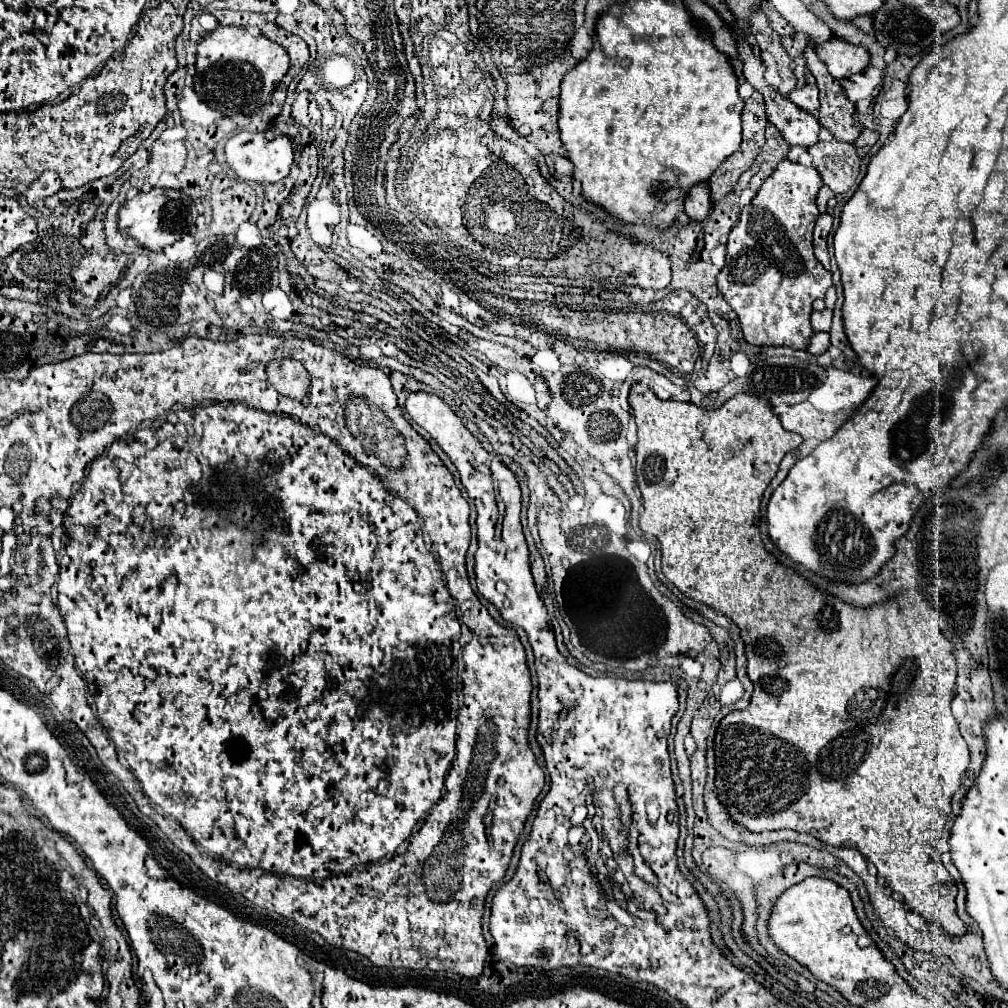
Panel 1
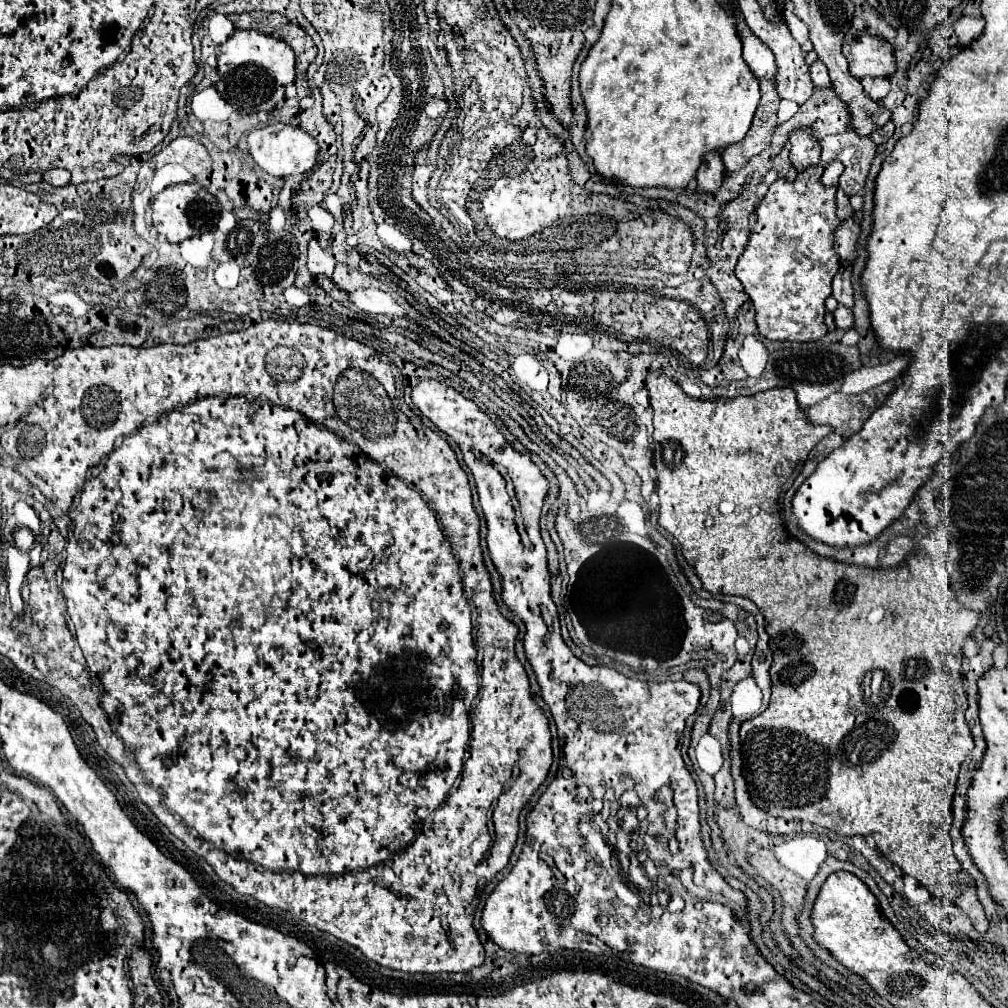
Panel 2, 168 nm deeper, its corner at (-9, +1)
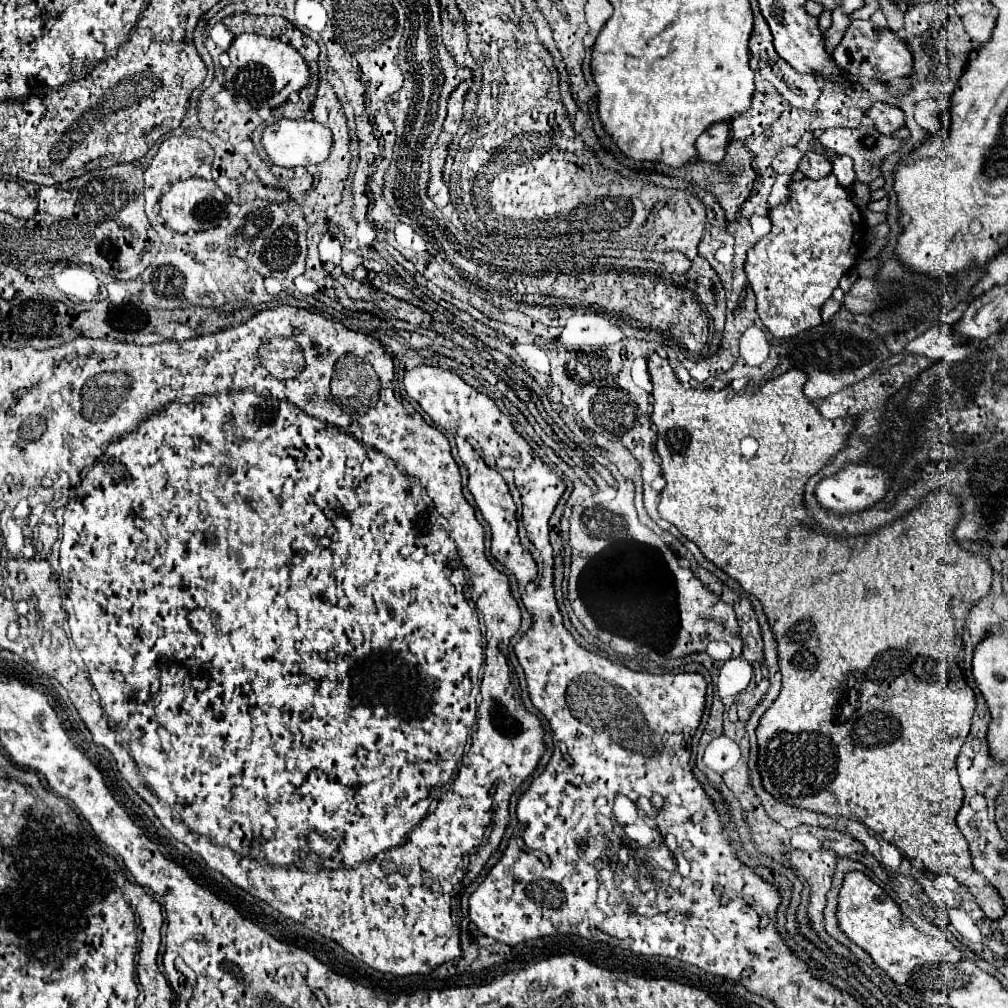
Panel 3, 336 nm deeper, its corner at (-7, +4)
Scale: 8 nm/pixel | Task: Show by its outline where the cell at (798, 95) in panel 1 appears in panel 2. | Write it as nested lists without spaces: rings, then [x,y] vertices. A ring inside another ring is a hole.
[[[817,60],[815,64],[811,64],[809,70],[811,70],[811,80],[813,80],[815,88],[823,88],[823,90],[831,88],[831,80],[829,80],[827,68],[825,68],[825,64],[821,60]]]

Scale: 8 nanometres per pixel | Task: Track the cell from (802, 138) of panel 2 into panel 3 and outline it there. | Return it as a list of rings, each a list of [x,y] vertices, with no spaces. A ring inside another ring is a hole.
[[[807,151],[799,163],[799,171],[803,171],[809,179],[821,179],[831,173],[831,161],[815,151]]]

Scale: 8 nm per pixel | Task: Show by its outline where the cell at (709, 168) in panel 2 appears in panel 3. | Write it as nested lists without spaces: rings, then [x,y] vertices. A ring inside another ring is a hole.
[[[713,123],[713,127],[709,127],[709,131],[705,131],[695,143],[699,159],[709,163],[719,163],[725,155],[727,139],[729,139],[729,125]]]

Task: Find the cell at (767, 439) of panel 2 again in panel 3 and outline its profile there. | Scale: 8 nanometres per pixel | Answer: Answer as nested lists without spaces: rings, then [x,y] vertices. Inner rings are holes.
[[[653,353],[651,357],[649,357],[649,373],[651,373],[651,381],[653,381],[653,397],[655,397],[655,401],[653,401],[653,413],[651,413],[651,421],[657,425],[657,451],[659,451],[659,457],[661,457],[661,469],[663,469],[663,477],[667,479],[667,487],[661,491],[661,503],[659,503],[659,515],[661,515],[661,519],[665,519],[665,521],[669,521],[669,523],[673,523],[689,541],[693,541],[699,549],[701,549],[701,553],[709,559],[709,561],[713,561],[717,567],[721,567],[727,575],[731,575],[735,581],[739,581],[739,585],[747,591],[747,593],[751,593],[751,595],[755,595],[759,601],[761,601],[761,605],[763,605],[763,611],[765,611],[765,615],[767,615],[767,619],[769,619],[769,625],[771,625],[771,629],[773,629],[773,633],[775,633],[775,639],[777,639],[777,649],[779,649],[779,665],[781,665],[781,673],[783,673],[783,687],[781,687],[781,693],[779,693],[779,697],[775,699],[775,703],[771,705],[771,709],[763,715],[763,719],[759,721],[759,727],[757,727],[757,739],[759,739],[759,773],[763,775],[763,787],[775,797],[775,799],[781,799],[781,801],[785,801],[785,803],[789,803],[789,805],[795,805],[795,807],[803,807],[803,809],[811,809],[811,811],[817,811],[817,813],[827,813],[827,815],[839,815],[839,817],[847,817],[847,815],[857,815],[857,811],[849,811],[849,803],[837,803],[837,795],[869,795],[869,799],[877,799],[877,807],[873,807],[873,803],[857,803],[857,807],[865,807],[865,811],[861,811],[861,821],[871,829],[871,831],[875,831],[875,833],[879,833],[883,839],[887,839],[889,843],[893,843],[905,857],[909,857],[909,859],[921,859],[923,863],[925,863],[925,871],[931,871],[931,873],[949,873],[949,875],[953,875],[959,883],[965,883],[967,887],[969,887],[969,891],[975,895],[975,899],[977,899],[977,903],[981,905],[981,909],[985,911],[985,915],[989,917],[989,919],[999,919],[999,917],[1003,917],[1005,915],[1005,907],[1003,907],[1003,899],[1001,899],[1001,895],[997,895],[997,889],[991,885],[991,883],[985,883],[985,879],[981,877],[981,875],[977,875],[977,871],[973,871],[973,863],[971,863],[971,855],[969,855],[969,847],[967,847],[967,843],[965,843],[965,837],[961,835],[961,831],[957,829],[956,825],[956,815],[957,811],[961,809],[961,803],[963,803],[963,787],[961,787],[961,783],[959,783],[959,775],[957,775],[957,767],[955,767],[955,759],[957,759],[957,755],[959,755],[959,751],[961,751],[961,745],[965,743],[965,737],[967,737],[967,733],[969,733],[969,727],[971,727],[971,717],[973,717],[973,713],[975,713],[975,707],[977,707],[977,699],[975,699],[975,691],[971,689],[971,685],[967,683],[967,679],[965,679],[965,675],[963,675],[963,669],[961,669],[961,661],[959,661],[959,653],[963,651],[963,641],[961,641],[961,635],[963,635],[963,625],[965,625],[965,617],[967,617],[967,613],[969,613],[969,609],[975,605],[975,603],[979,603],[979,599],[981,597],[985,597],[987,593],[989,593],[989,585],[991,585],[991,565],[989,565],[989,561],[985,559],[985,557],[977,557],[977,555],[973,555],[973,553],[967,553],[961,545],[959,545],[959,541],[957,541],[957,537],[953,535],[953,531],[955,531],[955,527],[957,527],[957,523],[963,519],[963,509],[961,509],[961,499],[953,493],[953,491],[949,491],[949,489],[939,489],[939,491],[933,491],[933,493],[929,493],[917,507],[913,507],[913,511],[909,511],[905,517],[899,517],[899,519],[895,519],[891,525],[885,525],[885,527],[879,527],[877,531],[873,531],[871,535],[833,535],[833,533],[827,533],[827,531],[821,531],[819,527],[817,527],[817,523],[813,523],[813,519],[807,515],[807,509],[805,509],[805,501],[803,501],[803,493],[805,493],[805,483],[809,481],[809,477],[813,477],[813,475],[817,475],[841,449],[845,449],[845,445],[847,445],[847,439],[849,439],[849,433],[853,431],[853,427],[855,427],[855,419],[835,419],[835,421],[831,421],[831,419],[825,419],[819,411],[817,411],[817,407],[807,399],[807,397],[803,397],[803,385],[805,385],[805,379],[807,379],[807,375],[803,373],[803,371],[797,371],[797,369],[791,369],[791,371],[787,371],[787,373],[783,373],[783,375],[779,375],[779,377],[775,377],[775,379],[771,379],[771,381],[767,381],[767,383],[763,383],[759,389],[743,389],[743,391],[733,391],[731,387],[727,387],[727,389],[721,389],[721,391],[713,391],[713,389],[705,389],[705,391],[699,391],[699,389],[683,389],[681,387],[681,383],[679,383],[679,379],[677,379],[677,375],[675,375],[675,371],[669,367],[669,363],[667,363],[667,359],[663,359],[663,357],[659,357],[657,353]],[[679,435],[687,435],[687,441],[689,441],[689,435],[691,435],[691,443],[679,443]]]

